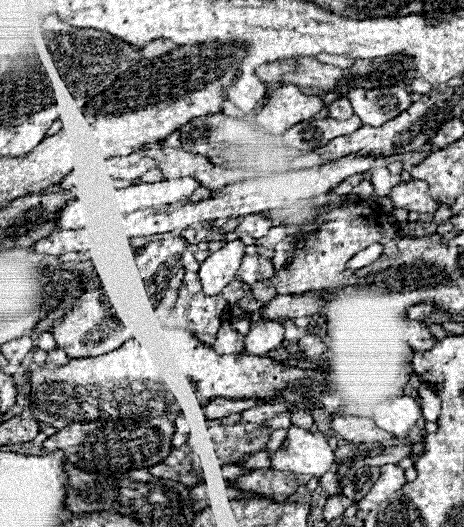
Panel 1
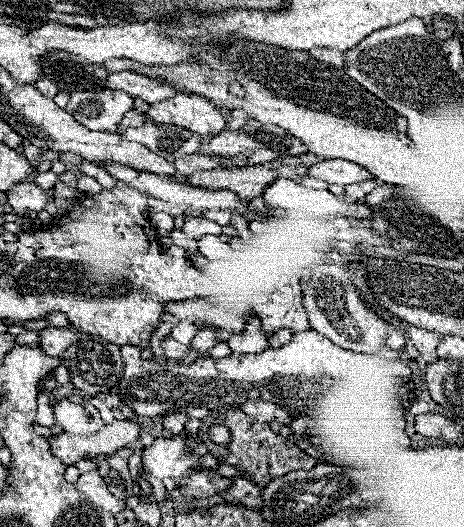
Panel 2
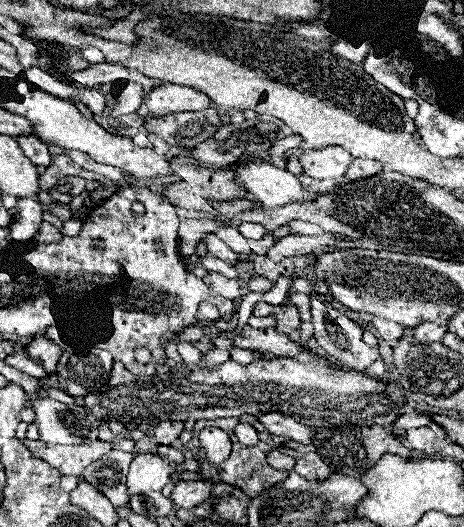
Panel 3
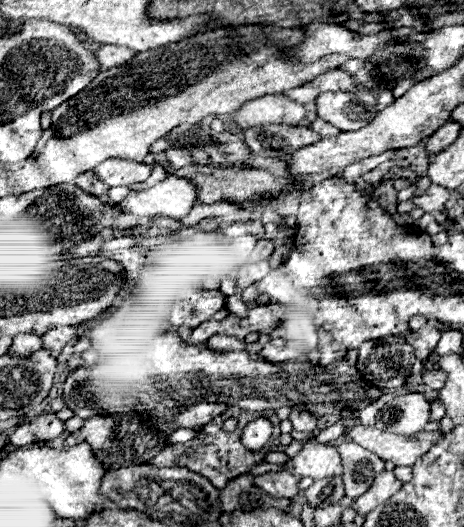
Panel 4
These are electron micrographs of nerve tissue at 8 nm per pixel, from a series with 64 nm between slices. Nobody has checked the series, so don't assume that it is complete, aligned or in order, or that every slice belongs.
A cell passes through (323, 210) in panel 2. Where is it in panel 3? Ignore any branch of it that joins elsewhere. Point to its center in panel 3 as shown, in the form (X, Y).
(275, 187)

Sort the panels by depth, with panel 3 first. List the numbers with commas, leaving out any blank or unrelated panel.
3, 4, 2, 1

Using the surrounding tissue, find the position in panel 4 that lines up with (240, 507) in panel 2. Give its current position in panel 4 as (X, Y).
(236, 505)

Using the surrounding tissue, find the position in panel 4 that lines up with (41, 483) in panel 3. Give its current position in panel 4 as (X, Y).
(431, 474)

